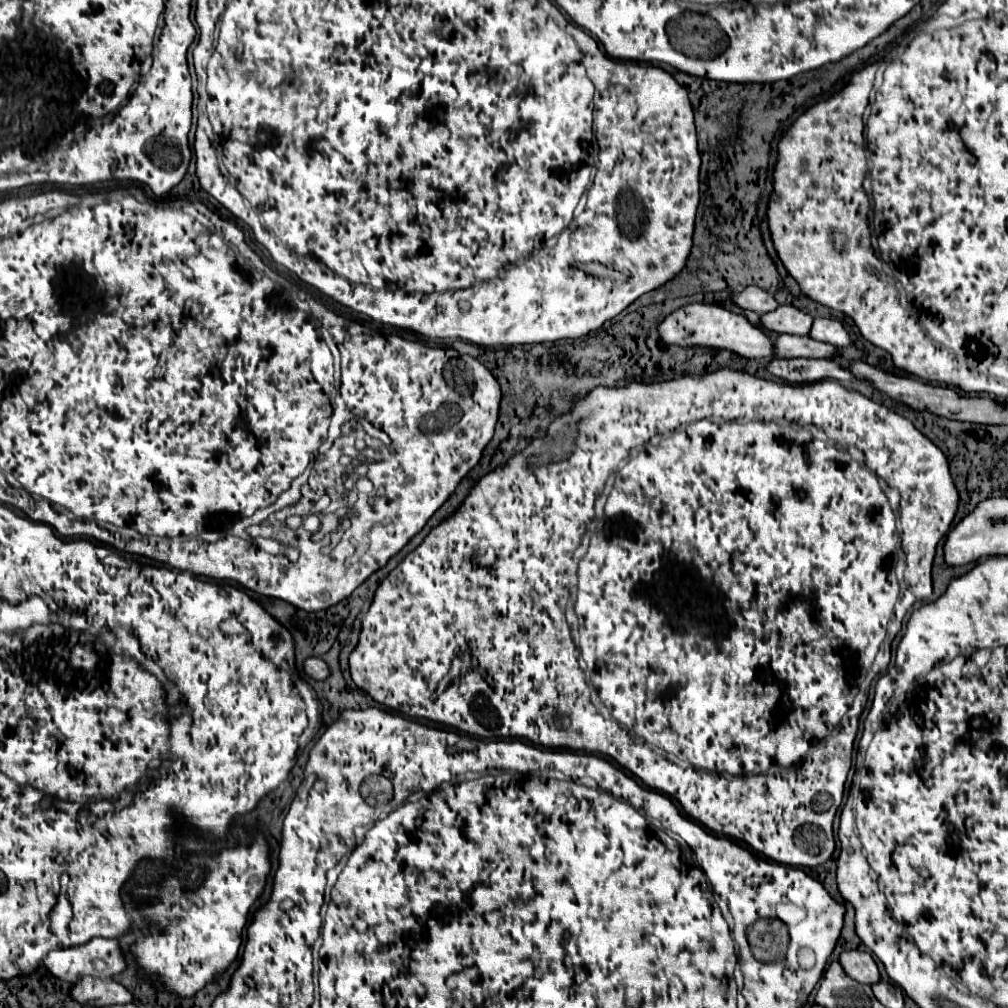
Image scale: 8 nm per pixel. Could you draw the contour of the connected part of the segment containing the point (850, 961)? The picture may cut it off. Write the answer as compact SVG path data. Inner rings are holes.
M842 951L840 965L858 983L874 985L876 981L880 981L876 961L872 959L872 955L868 951Z

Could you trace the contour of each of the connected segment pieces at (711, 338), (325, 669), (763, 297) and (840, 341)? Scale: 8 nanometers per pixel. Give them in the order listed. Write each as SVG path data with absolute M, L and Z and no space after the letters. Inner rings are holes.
M694 303L686 305L674 313L670 313L660 323L660 339L662 343L676 343L676 345L704 345L714 349L730 349L746 359L764 359L774 357L774 339L760 327L752 325L744 315L732 313L724 307L708 305L708 303Z
M310 657L310 659L306 659L304 671L306 671L312 679L318 679L318 681L328 679L328 675L330 675L328 663L326 663L324 659L320 659L320 657Z
M746 287L742 293L732 293L732 301L748 311L756 311L760 315L770 313L778 307L776 299L760 287Z
M816 319L810 331L810 337L816 341L826 341L836 347L850 345L850 335L838 319Z

